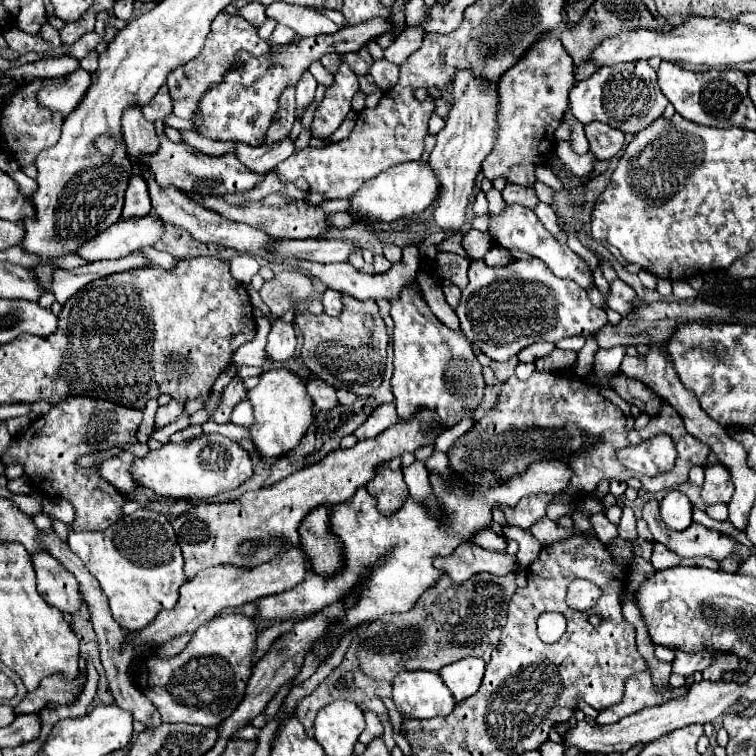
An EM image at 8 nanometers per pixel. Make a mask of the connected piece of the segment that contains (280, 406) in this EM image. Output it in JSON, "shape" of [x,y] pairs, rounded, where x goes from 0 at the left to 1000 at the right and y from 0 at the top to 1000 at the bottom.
{"shape":[[[364,485],[345,496],[337,515],[329,517],[329,530],[337,541],[337,560],[332,567],[332,581],[348,604],[364,604],[385,597],[406,573],[417,554],[417,533],[403,515],[403,501],[380,485]]]}

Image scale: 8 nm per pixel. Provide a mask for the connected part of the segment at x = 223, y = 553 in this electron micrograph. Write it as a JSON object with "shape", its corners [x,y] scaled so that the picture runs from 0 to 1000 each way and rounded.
{"shape":[[[554,544],[544,552],[544,557],[528,557],[515,565],[509,575],[475,583],[462,594],[438,597],[435,602],[430,602],[430,607],[398,623],[390,623],[388,628],[372,634],[358,644],[329,649],[324,663],[266,665],[266,671],[255,671],[247,679],[231,684],[226,694],[242,729],[245,766],[255,766],[266,753],[279,747],[308,747],[319,753],[340,750],[388,724],[396,724],[393,700],[411,673],[417,673],[419,668],[440,671],[464,660],[472,644],[485,642],[493,634],[501,615],[512,612],[515,607],[530,604],[536,597],[546,599],[560,589],[570,589],[578,573],[560,575],[554,562],[570,560],[573,554],[578,554],[573,544]]]}

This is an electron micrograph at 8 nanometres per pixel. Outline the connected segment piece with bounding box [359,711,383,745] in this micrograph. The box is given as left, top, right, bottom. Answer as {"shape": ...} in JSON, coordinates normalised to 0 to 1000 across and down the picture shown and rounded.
{"shape":[[[485,943],[485,962],[480,964],[480,970],[475,972],[475,980],[478,983],[483,983],[483,985],[488,985],[493,978],[499,978],[499,975],[504,975],[507,972],[507,956],[504,956],[504,951],[496,946],[496,943]]]}

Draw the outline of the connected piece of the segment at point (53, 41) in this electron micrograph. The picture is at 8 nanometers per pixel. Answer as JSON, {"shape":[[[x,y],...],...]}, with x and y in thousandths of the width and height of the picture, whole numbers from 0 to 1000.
{"shape":[[[65,30],[56,34],[54,41],[52,41],[52,49],[60,52],[60,54],[62,54],[65,60],[70,60],[70,62],[78,62],[78,60],[81,60],[78,41],[75,41],[70,33],[65,33]]]}

